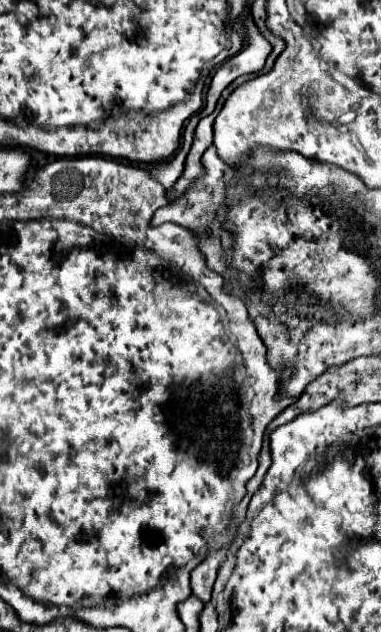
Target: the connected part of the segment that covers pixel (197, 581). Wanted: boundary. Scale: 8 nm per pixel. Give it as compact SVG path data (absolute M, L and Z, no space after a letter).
M223 545L215 555L213 555L213 561L211 561L211 555L201 563L197 565L197 569L193 569L191 573L191 591L195 597L199 597L203 603L209 603L211 599L211 591L213 591L213 585L215 585L215 579L217 579L217 571L221 567L221 563L225 561L225 553L227 553L227 547L229 545Z

